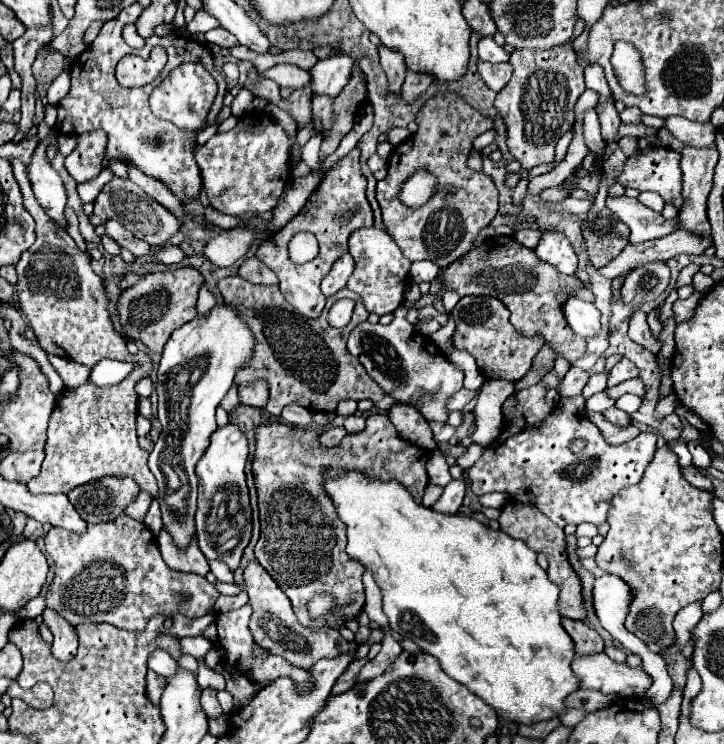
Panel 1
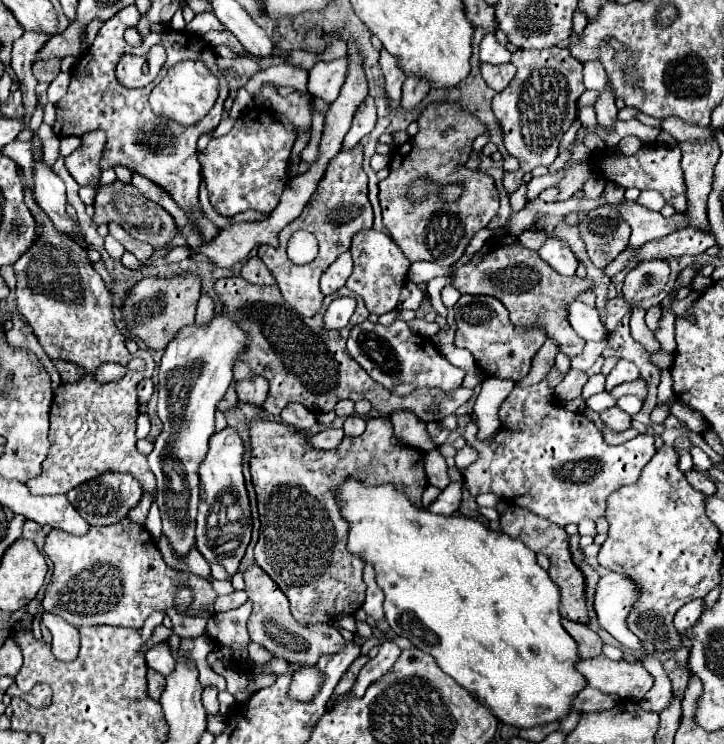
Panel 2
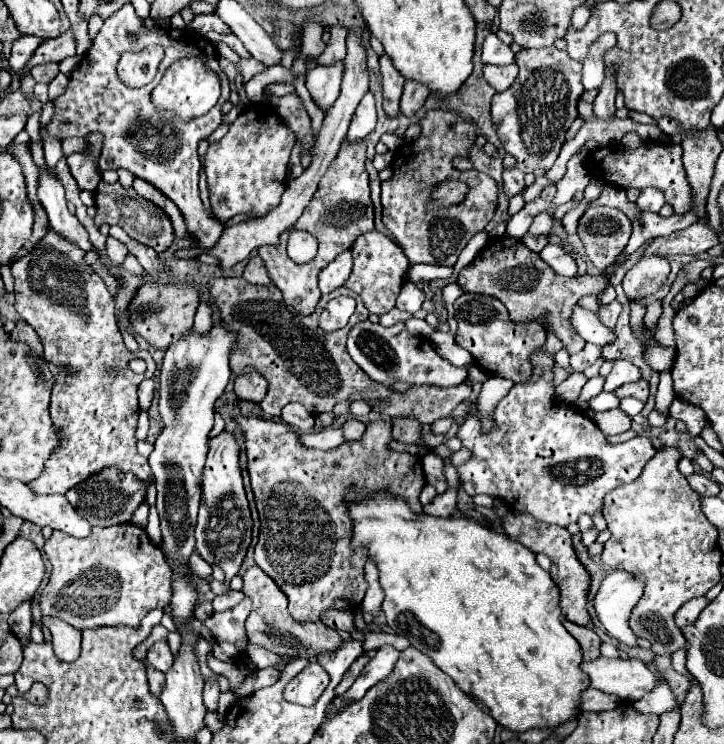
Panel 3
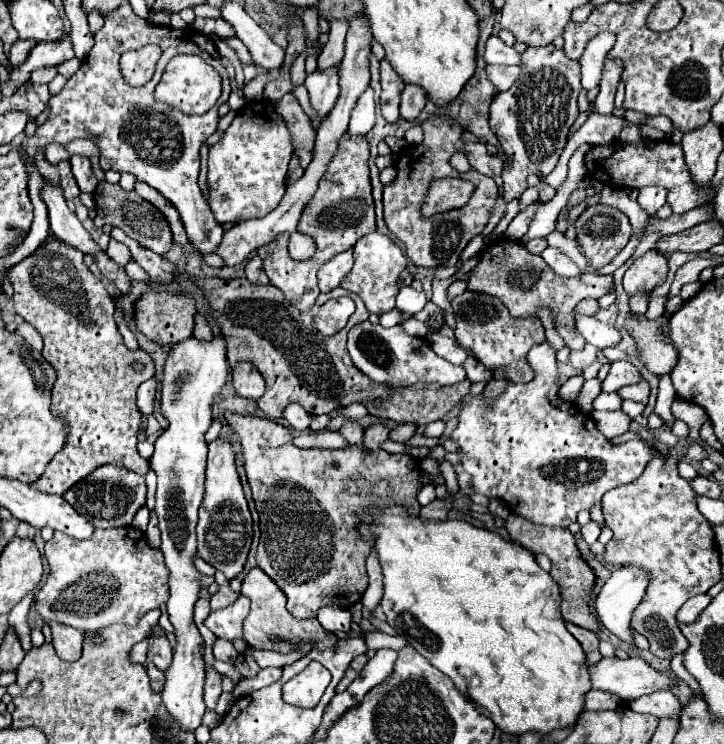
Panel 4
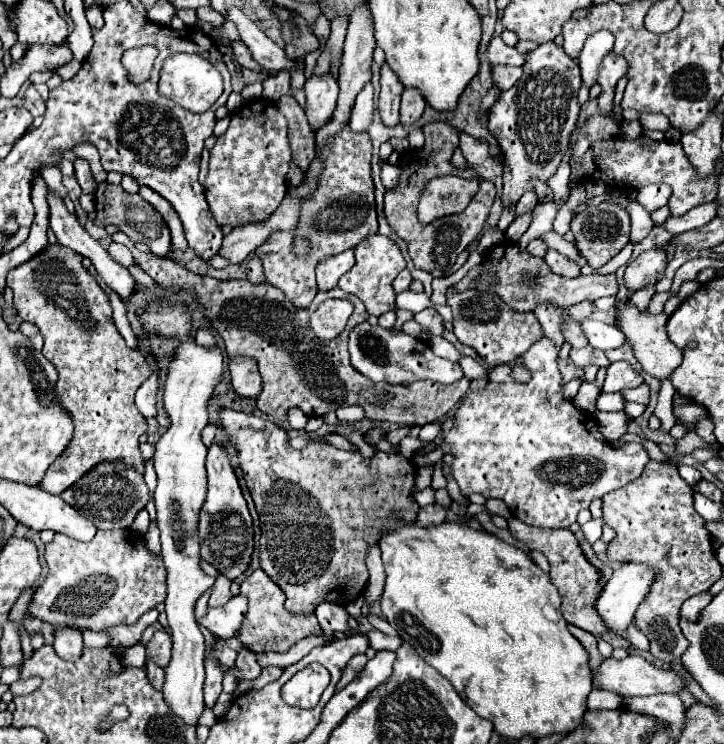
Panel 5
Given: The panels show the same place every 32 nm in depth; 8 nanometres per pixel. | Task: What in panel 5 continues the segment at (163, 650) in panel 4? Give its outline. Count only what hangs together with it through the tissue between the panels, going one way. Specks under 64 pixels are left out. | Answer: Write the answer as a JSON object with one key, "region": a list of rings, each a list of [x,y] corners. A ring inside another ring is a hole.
{"region":[[[164,630],[156,632],[152,636],[152,640],[146,644],[148,660],[158,664],[160,668],[166,668],[166,664],[170,660],[170,650],[172,650],[172,640],[170,640],[170,636]]]}

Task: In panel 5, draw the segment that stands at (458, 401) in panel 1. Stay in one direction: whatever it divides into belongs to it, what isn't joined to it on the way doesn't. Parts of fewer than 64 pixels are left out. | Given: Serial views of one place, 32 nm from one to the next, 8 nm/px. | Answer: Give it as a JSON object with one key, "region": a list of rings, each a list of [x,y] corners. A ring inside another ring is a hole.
{"region":[[[114,232],[114,242],[120,242],[128,246],[132,252],[136,264],[152,276],[154,282],[158,282],[162,288],[180,290],[188,288],[194,290],[204,306],[204,314],[210,320],[210,328],[214,328],[226,346],[226,354],[230,360],[236,356],[242,358],[254,358],[258,362],[258,370],[264,382],[262,394],[256,398],[258,410],[262,410],[272,422],[284,422],[286,410],[292,406],[300,406],[306,416],[322,416],[330,410],[336,410],[338,406],[346,404],[360,404],[366,410],[366,418],[372,420],[388,420],[402,426],[424,426],[428,422],[442,420],[456,404],[468,394],[470,380],[464,376],[456,384],[436,384],[430,380],[414,382],[414,384],[396,384],[392,388],[390,384],[376,384],[368,380],[366,376],[360,376],[356,368],[352,368],[348,360],[348,332],[368,320],[368,312],[364,304],[358,300],[358,296],[344,292],[342,288],[334,288],[328,292],[320,292],[310,310],[300,310],[292,306],[290,300],[284,298],[282,290],[274,288],[272,284],[252,284],[248,280],[216,280],[208,276],[196,276],[184,266],[174,264],[168,258],[160,258],[152,252],[140,252],[136,244],[124,234]],[[328,299],[348,299],[354,302],[354,314],[350,316],[344,332],[336,336],[336,340],[316,340],[312,336],[312,330],[308,330],[310,314]]]}

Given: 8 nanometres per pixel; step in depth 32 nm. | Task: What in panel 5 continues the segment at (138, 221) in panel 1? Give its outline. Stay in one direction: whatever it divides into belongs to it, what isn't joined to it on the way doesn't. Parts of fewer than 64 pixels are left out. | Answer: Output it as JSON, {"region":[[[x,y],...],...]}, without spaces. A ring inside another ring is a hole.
{"region":[[[102,182],[102,184],[98,184],[98,188],[94,192],[94,202],[96,202],[96,220],[94,220],[96,226],[114,224],[124,234],[128,234],[134,242],[146,244],[154,254],[158,254],[158,256],[168,254],[168,250],[170,250],[168,226],[164,224],[160,212],[156,212],[156,208],[152,208],[152,204],[142,200],[138,194],[128,194],[122,190],[122,186]]]}

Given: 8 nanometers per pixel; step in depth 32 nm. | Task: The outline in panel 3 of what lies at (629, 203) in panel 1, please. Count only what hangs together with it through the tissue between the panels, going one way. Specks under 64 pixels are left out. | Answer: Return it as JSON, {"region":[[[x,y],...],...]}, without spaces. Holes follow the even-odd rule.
{"region":[[[638,210],[638,216],[634,220],[630,218],[630,222],[632,222],[634,230],[632,230],[628,246],[620,254],[622,258],[636,252],[646,240],[668,236],[672,232],[678,232],[678,230],[684,230],[684,228],[692,226],[696,222],[696,216],[692,212],[686,212],[686,214],[674,214],[670,218],[660,218],[656,212]]]}

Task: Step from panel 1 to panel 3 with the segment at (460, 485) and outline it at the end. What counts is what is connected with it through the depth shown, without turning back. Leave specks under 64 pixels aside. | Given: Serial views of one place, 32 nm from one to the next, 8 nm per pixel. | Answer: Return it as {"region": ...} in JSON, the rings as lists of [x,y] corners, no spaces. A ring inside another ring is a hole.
{"region":[[[448,488],[444,494],[438,494],[428,506],[424,506],[422,512],[448,518],[456,510],[456,502],[458,502],[458,488]]]}

